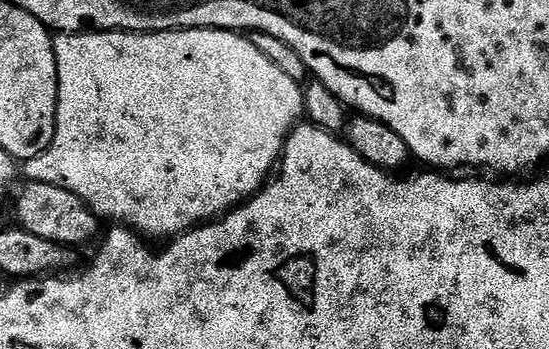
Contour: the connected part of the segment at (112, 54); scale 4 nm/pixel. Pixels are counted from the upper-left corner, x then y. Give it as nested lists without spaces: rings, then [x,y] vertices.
[[[191,27],[179,31],[94,31],[80,33],[57,33],[53,35],[53,52],[57,62],[57,120],[55,137],[51,145],[39,157],[26,159],[23,163],[24,178],[30,183],[59,185],[75,197],[79,197],[102,220],[112,221],[136,231],[150,240],[169,241],[192,231],[203,223],[224,216],[235,207],[240,207],[265,186],[271,172],[278,166],[285,149],[285,140],[294,127],[302,122],[305,114],[305,93],[302,84],[291,81],[275,61],[263,57],[244,34],[216,27]]]

